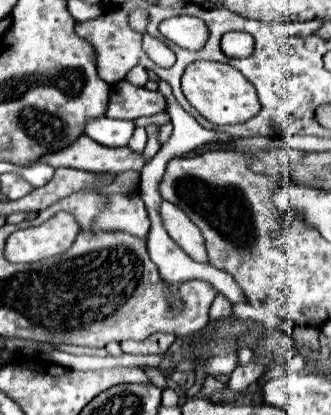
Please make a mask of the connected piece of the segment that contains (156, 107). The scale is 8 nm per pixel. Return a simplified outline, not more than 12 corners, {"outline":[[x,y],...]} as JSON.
{"outline":[[120,80],[108,118],[136,120],[166,112],[160,92]]}

